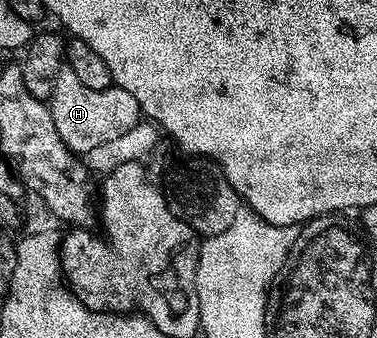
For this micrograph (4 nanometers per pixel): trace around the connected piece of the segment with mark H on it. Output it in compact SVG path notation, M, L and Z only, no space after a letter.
M62 66L59 77L55 77L55 89L47 100L49 112L55 121L55 129L59 137L63 137L63 145L78 156L85 157L91 149L123 136L127 129L142 122L141 106L127 89L111 86L107 89L87 89L75 77L69 66Z

